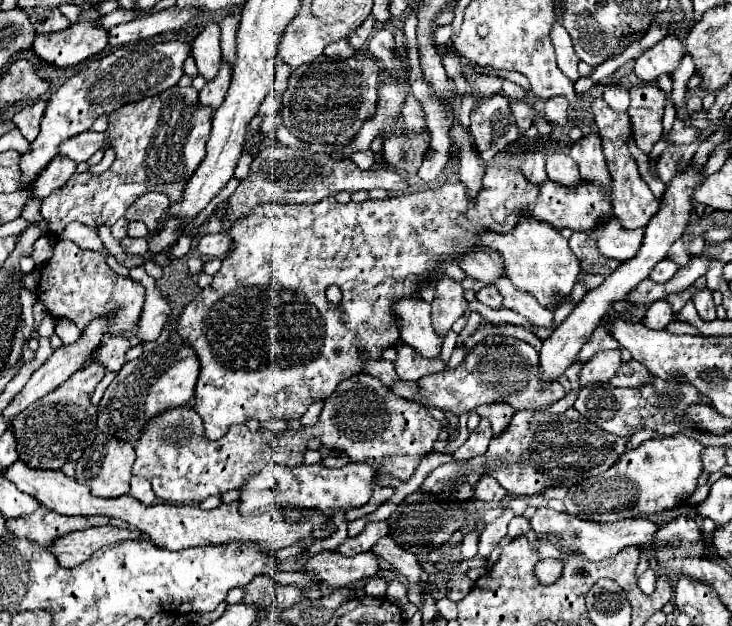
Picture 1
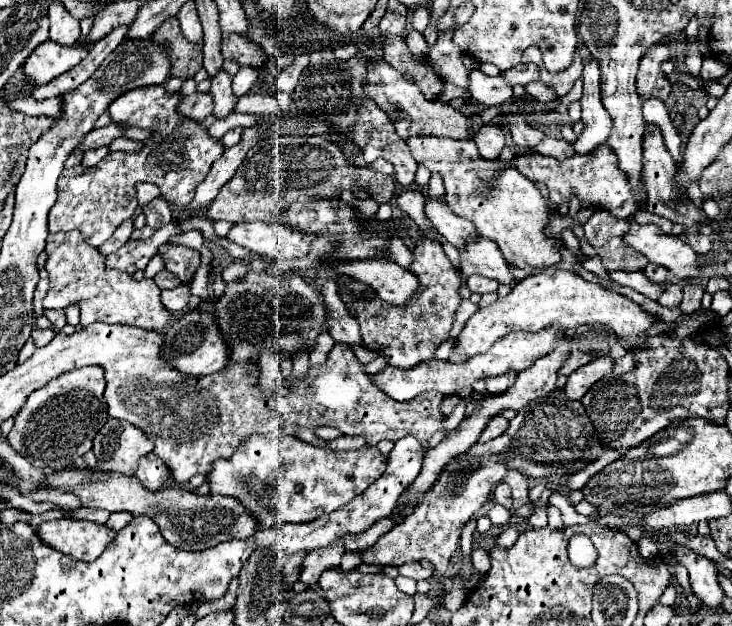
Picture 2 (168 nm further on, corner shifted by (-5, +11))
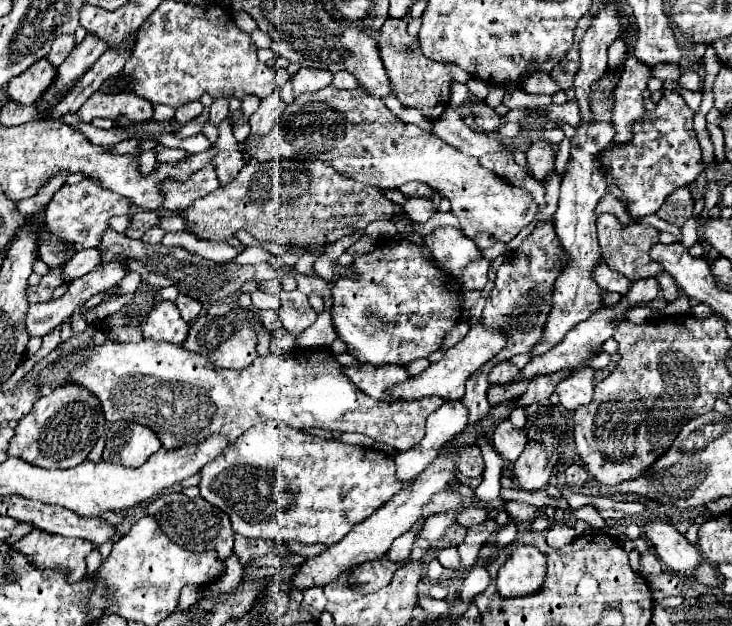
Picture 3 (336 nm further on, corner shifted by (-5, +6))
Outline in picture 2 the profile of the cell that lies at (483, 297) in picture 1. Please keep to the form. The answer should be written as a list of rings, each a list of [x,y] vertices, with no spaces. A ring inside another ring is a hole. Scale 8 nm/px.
[[[469,277],[467,279],[467,287],[473,291],[473,293],[491,293],[491,291],[497,291],[499,283],[497,281],[491,281],[487,277]]]

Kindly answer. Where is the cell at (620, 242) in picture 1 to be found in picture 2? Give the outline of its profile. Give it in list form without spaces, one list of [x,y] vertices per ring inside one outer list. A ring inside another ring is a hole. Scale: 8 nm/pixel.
[[[629,219],[629,231],[621,239],[625,245],[645,255],[651,263],[671,269],[679,279],[699,277],[695,251],[679,237],[665,235],[659,225],[641,225]]]

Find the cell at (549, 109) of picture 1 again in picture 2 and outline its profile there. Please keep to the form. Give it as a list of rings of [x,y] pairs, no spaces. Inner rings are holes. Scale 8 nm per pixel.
[[[575,53],[575,61],[573,61],[571,67],[565,69],[563,73],[551,75],[551,73],[547,73],[545,69],[541,69],[541,81],[543,81],[547,87],[553,87],[555,93],[557,93],[557,97],[565,97],[565,95],[571,91],[573,83],[581,77],[581,71],[583,71],[583,59],[581,59],[579,53]]]

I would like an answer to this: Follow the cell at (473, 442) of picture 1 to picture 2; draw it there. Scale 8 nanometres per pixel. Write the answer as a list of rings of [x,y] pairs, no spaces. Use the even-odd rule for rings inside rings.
[[[497,415],[497,417],[493,417],[493,419],[487,423],[487,427],[481,431],[479,441],[481,441],[481,443],[487,443],[487,441],[499,437],[505,429],[507,429],[507,419],[503,419],[501,415]]]

